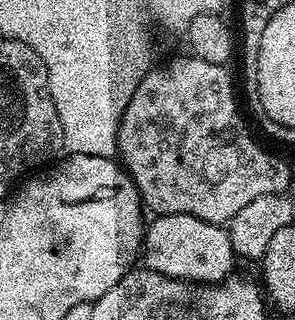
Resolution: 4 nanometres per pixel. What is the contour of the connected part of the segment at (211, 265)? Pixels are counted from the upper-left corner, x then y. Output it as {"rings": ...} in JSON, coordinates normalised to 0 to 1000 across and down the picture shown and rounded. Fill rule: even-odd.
{"rings":[[[647,672],[522,678],[519,697],[485,719],[488,828],[502,841],[583,869],[732,878],[780,866],[776,844],[797,822],[797,797],[776,759],[773,728],[746,703],[722,703]]]}

